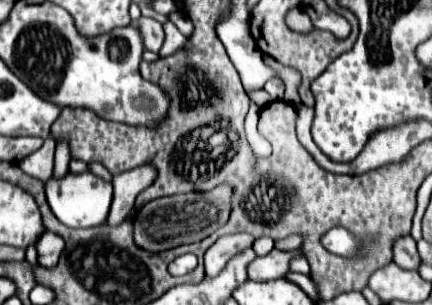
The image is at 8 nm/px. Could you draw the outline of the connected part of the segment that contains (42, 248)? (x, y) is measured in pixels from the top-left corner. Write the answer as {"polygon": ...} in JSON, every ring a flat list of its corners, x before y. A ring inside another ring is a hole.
{"polygon":[[45,232,37,242,37,252,41,266,55,266,63,252,63,240,53,232]]}

